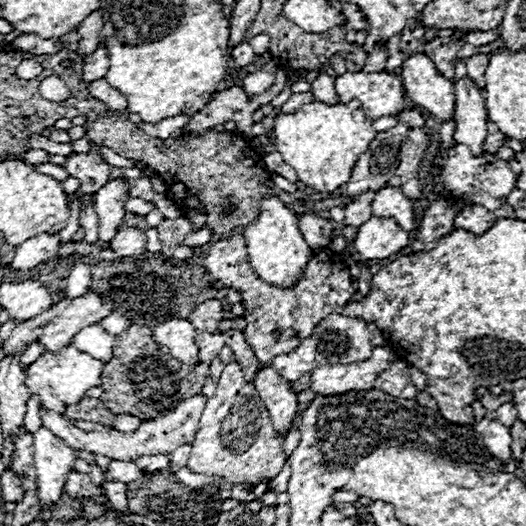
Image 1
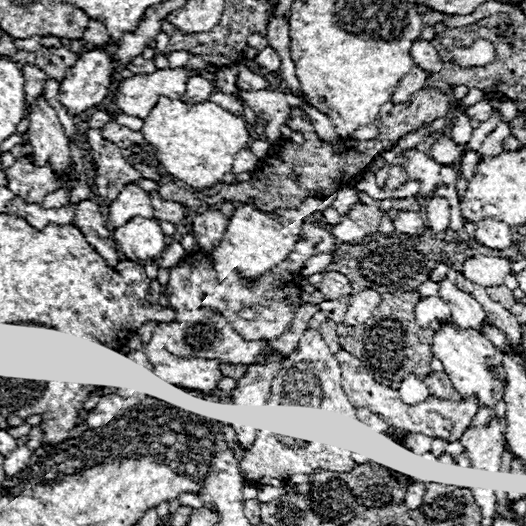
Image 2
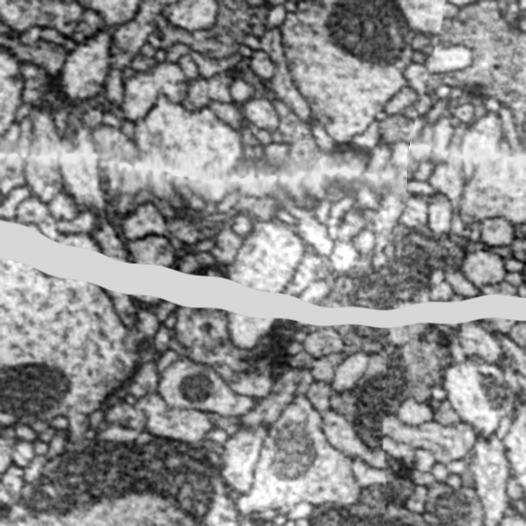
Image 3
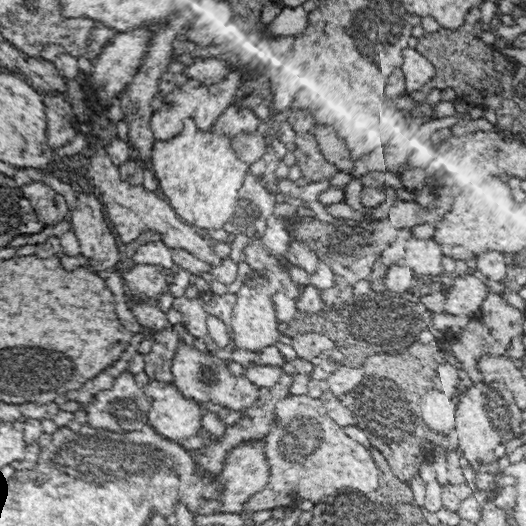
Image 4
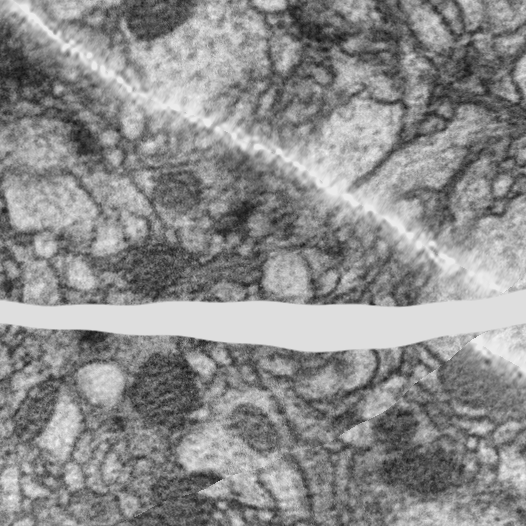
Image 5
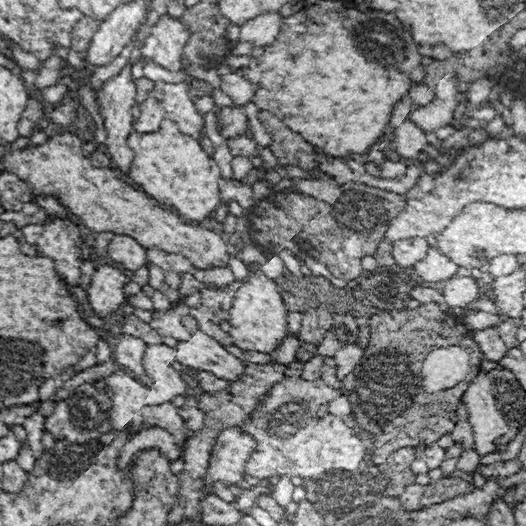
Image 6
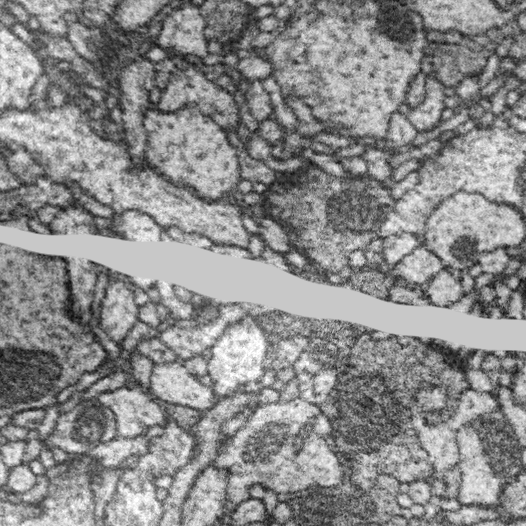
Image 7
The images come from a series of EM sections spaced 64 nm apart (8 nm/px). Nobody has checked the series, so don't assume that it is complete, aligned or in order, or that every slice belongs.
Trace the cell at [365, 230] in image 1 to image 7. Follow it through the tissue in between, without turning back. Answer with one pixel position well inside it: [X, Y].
[119, 312]

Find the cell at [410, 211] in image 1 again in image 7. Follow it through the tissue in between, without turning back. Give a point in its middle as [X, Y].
[145, 234]

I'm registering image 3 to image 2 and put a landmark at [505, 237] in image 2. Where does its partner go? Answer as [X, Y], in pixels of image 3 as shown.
[507, 232]

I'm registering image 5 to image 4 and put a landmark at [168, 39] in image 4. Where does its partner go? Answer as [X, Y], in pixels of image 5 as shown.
[395, 18]

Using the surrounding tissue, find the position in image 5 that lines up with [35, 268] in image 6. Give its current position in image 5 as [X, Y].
[495, 229]

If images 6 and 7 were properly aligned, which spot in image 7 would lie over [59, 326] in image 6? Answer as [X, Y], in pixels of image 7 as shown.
[76, 340]

